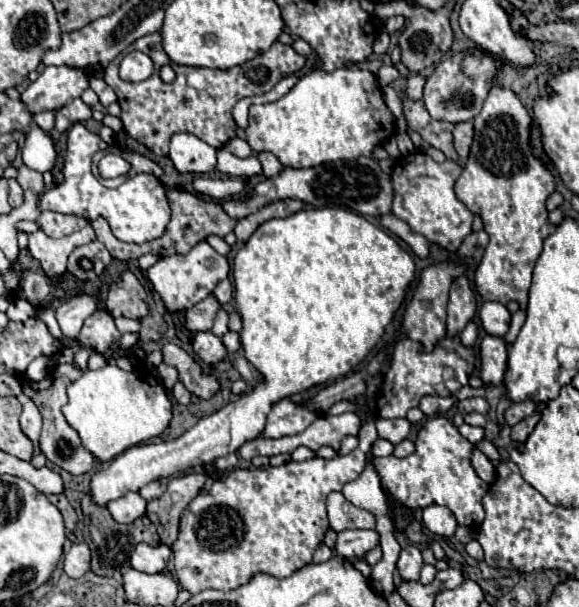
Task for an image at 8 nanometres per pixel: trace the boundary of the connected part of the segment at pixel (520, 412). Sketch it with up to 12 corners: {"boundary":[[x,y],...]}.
{"boundary":[[534,401],[514,403],[506,411],[506,423],[512,427],[524,417],[536,413]]}

